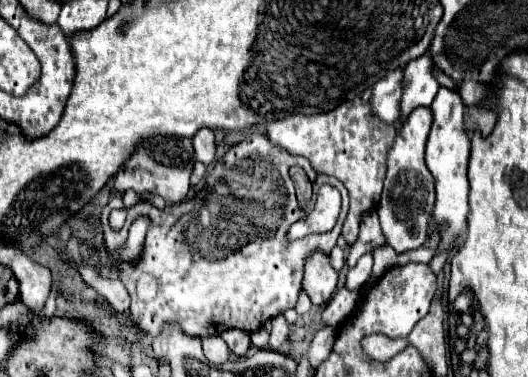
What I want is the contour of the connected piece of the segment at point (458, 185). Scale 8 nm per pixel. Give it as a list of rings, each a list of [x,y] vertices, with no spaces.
[[[440,86],[434,102],[432,102],[432,130],[426,146],[426,164],[428,170],[432,172],[436,180],[436,206],[432,214],[432,224],[436,226],[436,232],[440,234],[442,242],[436,250],[436,254],[442,254],[452,248],[454,240],[458,234],[466,232],[468,228],[468,214],[470,214],[470,204],[468,204],[468,194],[470,194],[470,184],[468,184],[468,162],[470,162],[470,136],[464,128],[464,106],[458,94],[446,86]]]

